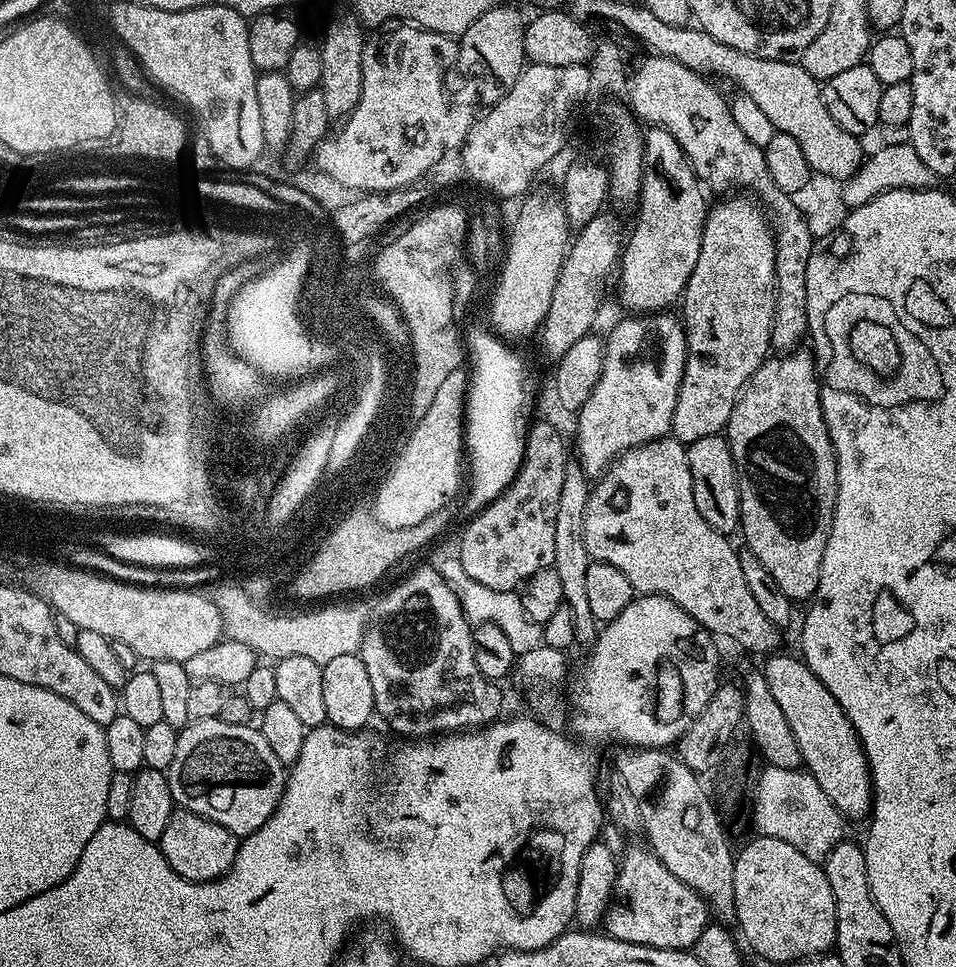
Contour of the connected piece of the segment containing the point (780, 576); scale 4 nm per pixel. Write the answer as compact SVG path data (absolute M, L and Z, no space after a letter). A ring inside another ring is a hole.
M793 350L783 354L769 355L760 369L748 379L747 384L744 385L744 389L740 392L740 397L734 402L734 410L730 414L728 419L728 427L726 429L726 439L730 446L730 454L734 458L734 466L736 467L736 477L738 478L738 486L740 487L740 526L739 531L744 532L744 540L746 543L747 551L754 554L754 558L758 558L758 562L762 562L762 566L766 566L767 572L774 577L774 582L778 582L778 587L782 589L782 594L786 594L786 598L790 598L793 602L808 602L816 595L816 587L818 586L818 578L820 577L820 571L822 570L822 554L826 554L826 542L830 538L830 530L832 529L832 519L834 518L834 510L836 509L836 495L838 494L838 470L836 469L836 451L832 445L832 439L828 433L828 427L824 421L824 415L822 414L822 402L820 401L820 377L816 374L816 361L811 351Z

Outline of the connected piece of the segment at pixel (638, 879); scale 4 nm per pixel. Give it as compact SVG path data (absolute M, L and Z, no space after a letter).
M647 846L629 847L619 861L614 896L618 902L609 907L602 924L608 927L607 935L622 942L690 950L710 922L710 909L704 899L686 882L678 882Z

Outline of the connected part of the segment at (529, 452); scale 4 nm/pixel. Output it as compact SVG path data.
M539 418L531 421L524 442L524 457L516 477L496 500L489 502L468 520L469 524L460 536L458 558L462 562L462 570L466 570L474 582L490 586L490 590L516 592L538 570L550 567L554 562L554 522L558 522L558 498L562 495L562 481L566 475L566 466L570 463L570 448L564 445L564 436L558 425Z

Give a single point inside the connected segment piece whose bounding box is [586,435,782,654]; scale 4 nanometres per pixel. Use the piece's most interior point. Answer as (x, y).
(640, 516)

